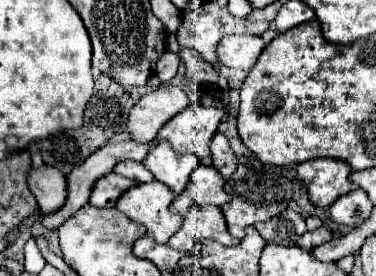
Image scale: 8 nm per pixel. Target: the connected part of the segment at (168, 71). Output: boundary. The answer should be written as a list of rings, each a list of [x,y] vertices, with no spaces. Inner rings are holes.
[[[165,52],[159,62],[157,62],[157,68],[155,68],[155,76],[163,82],[163,84],[169,84],[173,80],[173,76],[177,74],[177,66],[179,66],[179,56],[173,54],[173,52]]]

